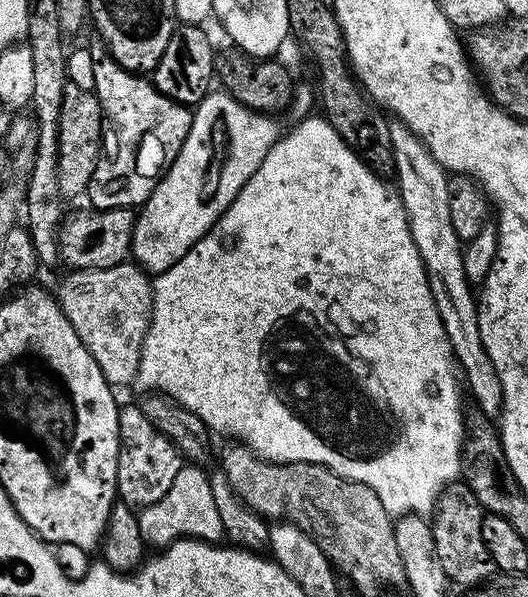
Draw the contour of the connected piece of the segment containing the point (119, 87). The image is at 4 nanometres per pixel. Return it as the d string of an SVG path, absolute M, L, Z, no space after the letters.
M95 43L87 47L90 58L94 58L94 91L102 106L102 138L100 157L86 196L92 199L91 207L96 210L136 210L148 201L154 186L178 158L182 142L190 134L193 109L162 94L147 75L118 66L103 43Z

